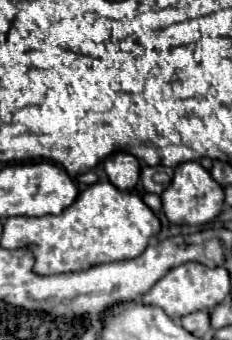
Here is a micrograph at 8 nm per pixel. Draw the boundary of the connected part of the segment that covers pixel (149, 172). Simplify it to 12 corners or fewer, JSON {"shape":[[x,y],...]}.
{"shape":[[143,167],[141,181],[145,191],[163,193],[171,183],[155,183],[163,173],[171,179],[171,167]]}

